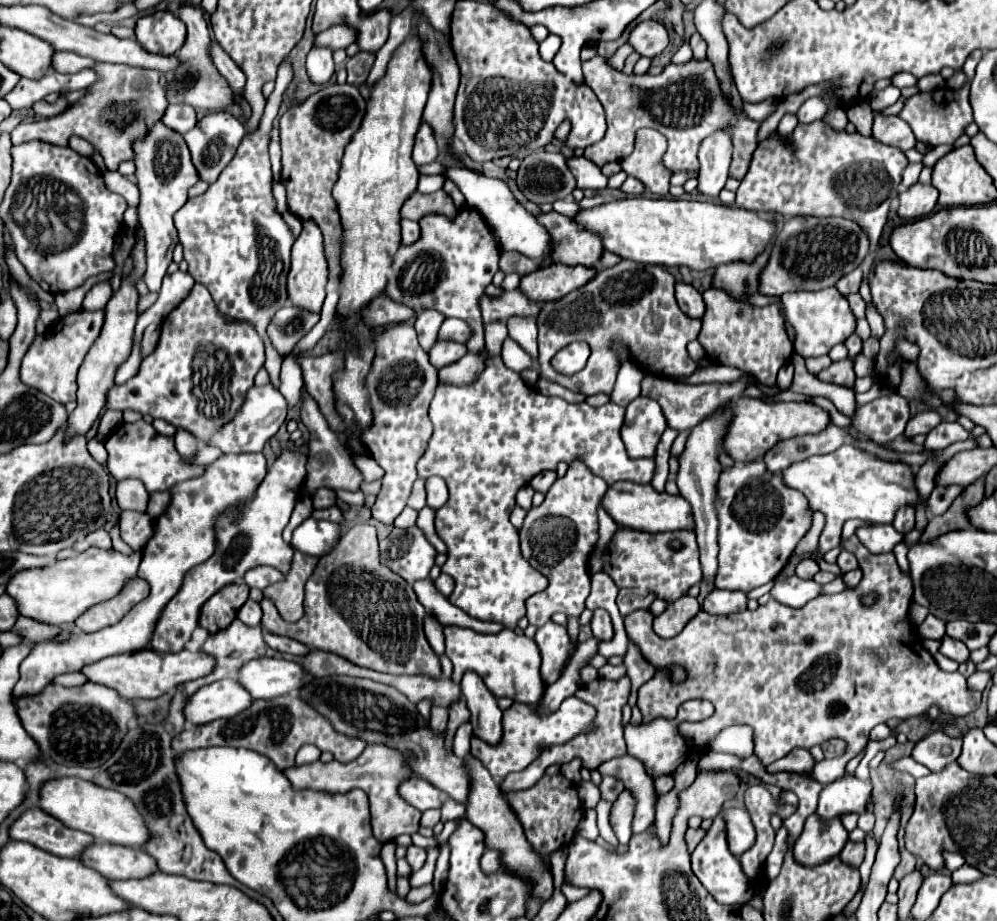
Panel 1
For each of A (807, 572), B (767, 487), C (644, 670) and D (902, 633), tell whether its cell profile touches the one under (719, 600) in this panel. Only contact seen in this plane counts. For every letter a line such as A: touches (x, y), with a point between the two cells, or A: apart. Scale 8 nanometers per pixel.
A: apart
B: touches (730, 589)
C: apart
D: touches (723, 615)

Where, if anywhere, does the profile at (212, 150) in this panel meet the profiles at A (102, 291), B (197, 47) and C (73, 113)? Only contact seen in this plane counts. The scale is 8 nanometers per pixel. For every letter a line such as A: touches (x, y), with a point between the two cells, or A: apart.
A: apart
B: touches (217, 111)
C: apart

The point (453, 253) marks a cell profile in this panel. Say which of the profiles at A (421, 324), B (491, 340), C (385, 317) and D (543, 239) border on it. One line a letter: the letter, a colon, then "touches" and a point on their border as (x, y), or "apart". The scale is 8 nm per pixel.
A: touches (434, 309)
B: touches (483, 336)
C: touches (401, 302)
D: touches (487, 224)

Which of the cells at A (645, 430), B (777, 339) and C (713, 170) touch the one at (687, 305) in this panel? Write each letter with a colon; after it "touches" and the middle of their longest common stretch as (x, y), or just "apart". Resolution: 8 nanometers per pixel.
A: apart
B: touches (705, 305)
C: apart

